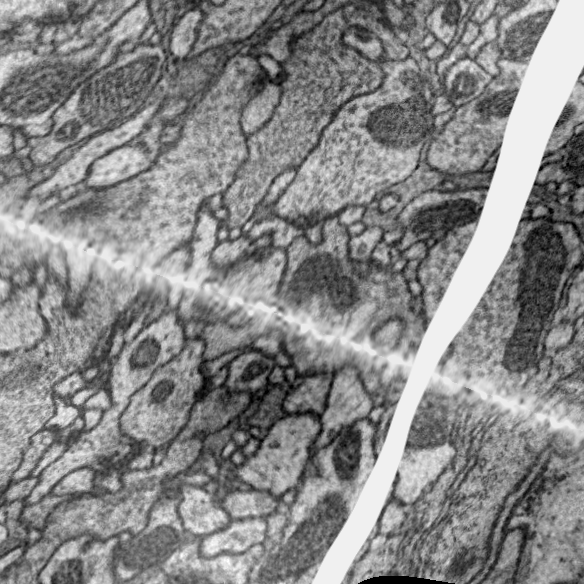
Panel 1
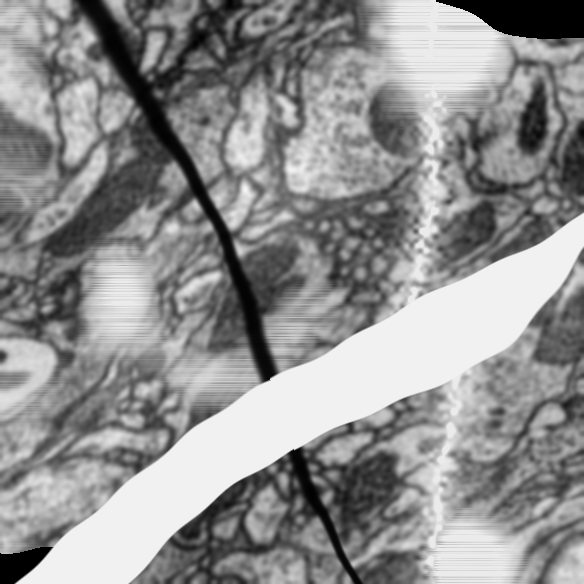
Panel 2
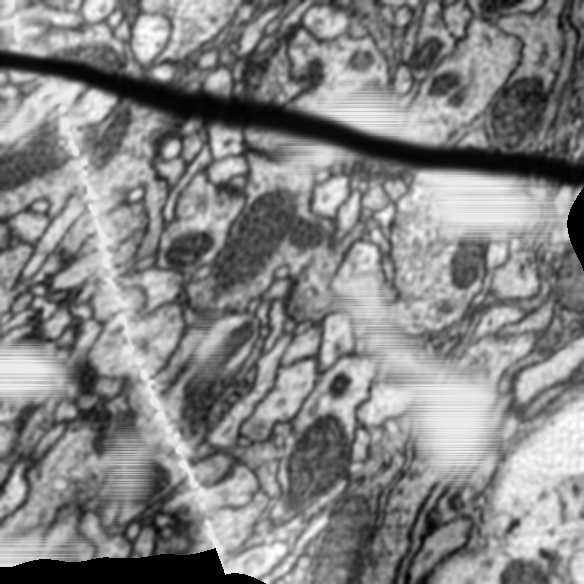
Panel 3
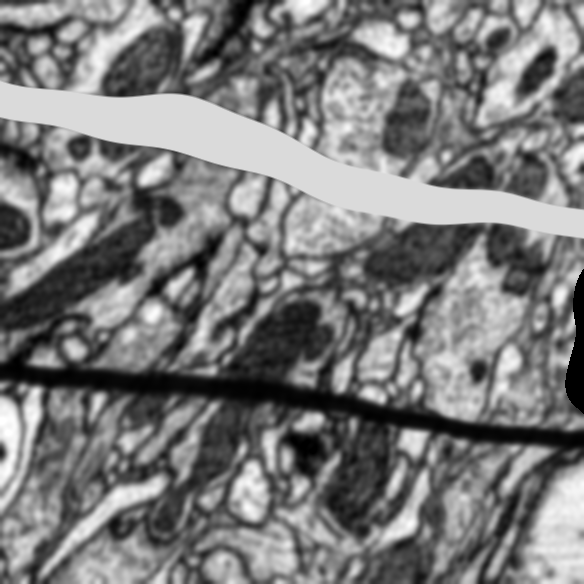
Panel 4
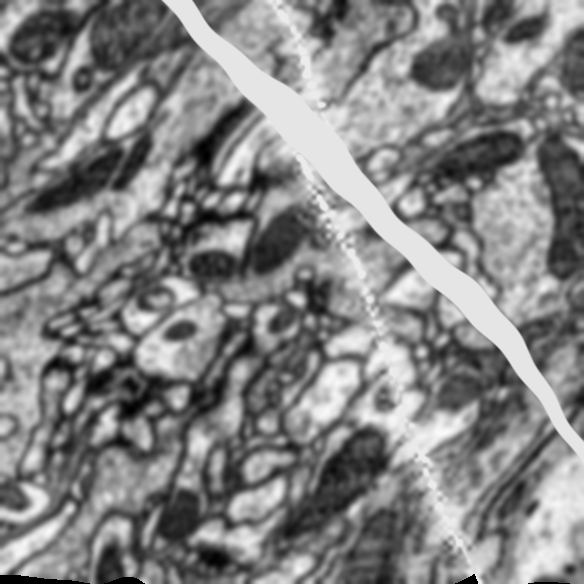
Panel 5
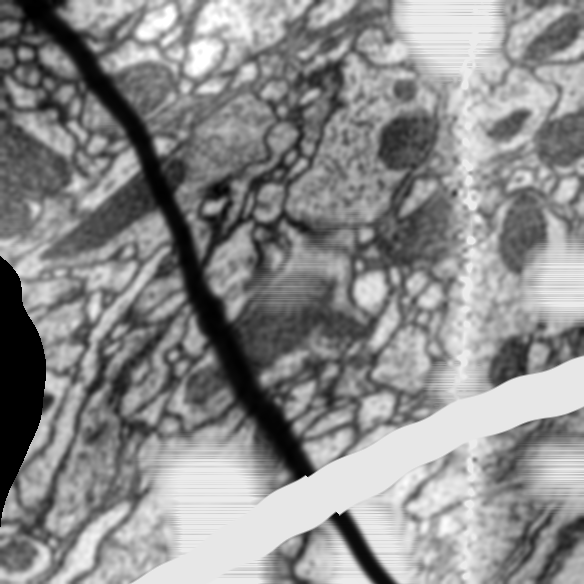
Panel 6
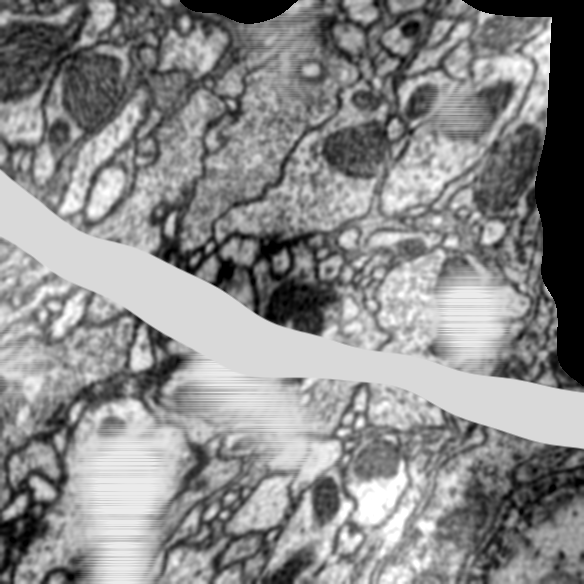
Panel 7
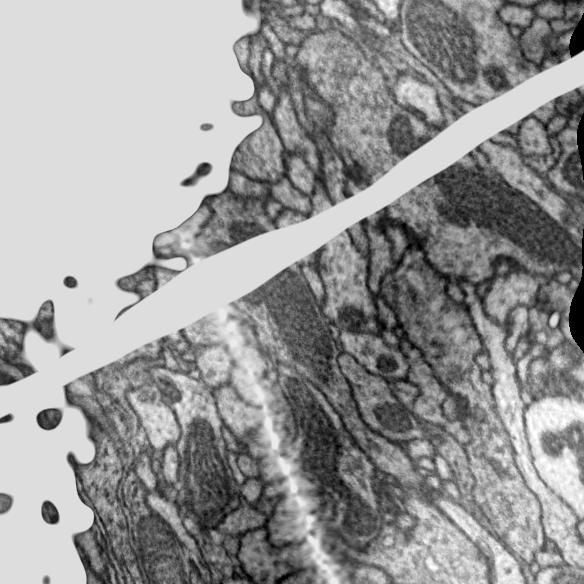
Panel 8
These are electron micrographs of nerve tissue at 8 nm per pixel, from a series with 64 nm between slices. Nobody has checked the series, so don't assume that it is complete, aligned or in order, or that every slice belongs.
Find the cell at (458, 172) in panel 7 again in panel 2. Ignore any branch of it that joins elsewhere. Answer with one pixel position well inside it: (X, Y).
(514, 140)

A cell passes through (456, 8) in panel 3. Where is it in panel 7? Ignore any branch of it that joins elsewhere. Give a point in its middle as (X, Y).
(457, 60)

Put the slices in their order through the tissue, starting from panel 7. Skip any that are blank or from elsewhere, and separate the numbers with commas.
7, 1, 5, 3, 6, 8, 4, 2

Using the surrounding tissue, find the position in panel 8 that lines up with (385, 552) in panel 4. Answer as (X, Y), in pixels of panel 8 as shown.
(170, 523)

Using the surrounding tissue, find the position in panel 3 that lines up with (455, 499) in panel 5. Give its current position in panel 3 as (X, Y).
(423, 473)

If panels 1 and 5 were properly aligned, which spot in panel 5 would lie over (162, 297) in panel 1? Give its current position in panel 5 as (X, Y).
(164, 263)

